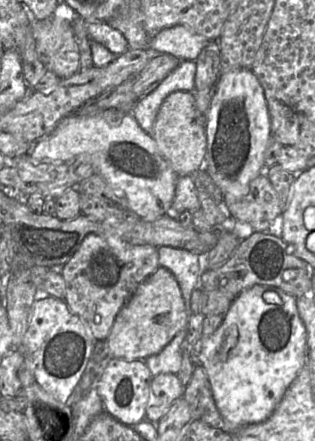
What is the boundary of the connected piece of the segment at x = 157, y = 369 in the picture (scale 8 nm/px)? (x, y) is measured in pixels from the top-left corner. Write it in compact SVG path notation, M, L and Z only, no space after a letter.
M187 327L182 329L161 352L143 361L153 377L166 373L178 374L182 365L182 343L186 334Z

